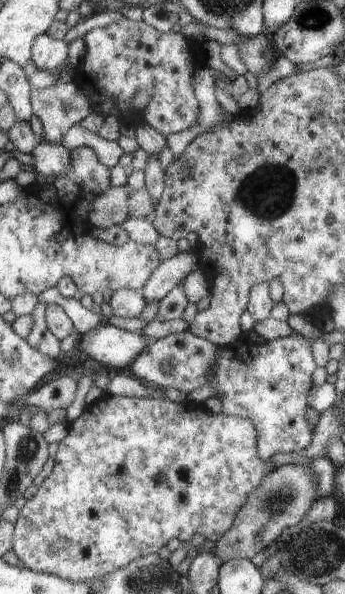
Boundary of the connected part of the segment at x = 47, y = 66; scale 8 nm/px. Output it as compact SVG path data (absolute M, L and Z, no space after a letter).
M49 32L38 35L32 47L32 61L39 70L49 71L68 59L69 44L52 38Z

